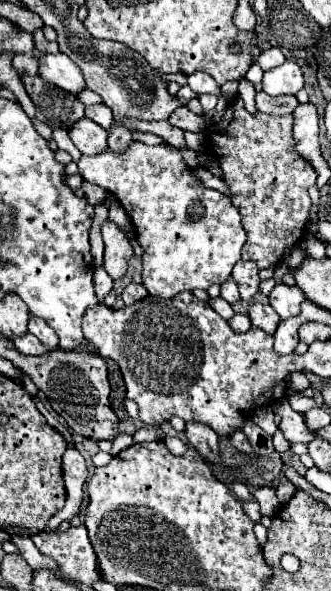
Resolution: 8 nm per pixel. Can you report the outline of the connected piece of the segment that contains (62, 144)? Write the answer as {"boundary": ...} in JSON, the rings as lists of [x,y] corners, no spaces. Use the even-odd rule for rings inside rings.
{"boundary":[[[54,129],[54,131],[52,131],[52,139],[56,141],[58,149],[68,151],[68,153],[72,155],[72,159],[74,159],[74,161],[78,161],[78,159],[80,159],[80,155],[82,155],[82,153],[74,147],[74,143],[70,143],[70,137],[68,137],[68,131],[66,131],[66,129]]]}

